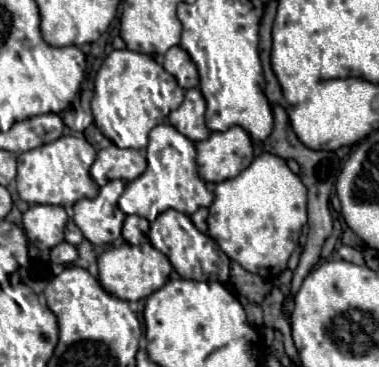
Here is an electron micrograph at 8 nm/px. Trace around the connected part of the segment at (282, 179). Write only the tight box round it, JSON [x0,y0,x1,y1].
[209,152,307,280]

